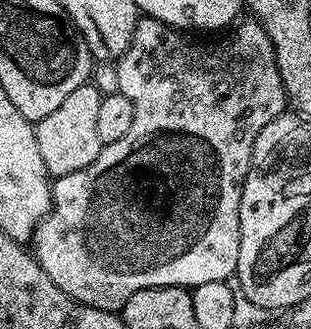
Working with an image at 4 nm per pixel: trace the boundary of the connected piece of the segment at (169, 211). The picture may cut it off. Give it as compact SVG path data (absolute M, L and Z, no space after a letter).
M143 16L133 30L133 38L121 54L115 69L117 70L117 86L129 102L133 102L133 126L129 126L129 134L125 138L117 138L117 142L105 144L103 149L85 166L85 170L73 170L73 174L58 177L51 186L51 209L39 221L33 233L33 255L35 261L53 278L53 286L65 290L69 298L81 302L85 306L97 307L100 310L118 313L129 298L137 290L156 288L157 286L177 286L192 289L201 286L201 282L230 281L237 270L237 254L241 250L241 194L243 183L251 169L251 151L253 142L257 142L257 134L273 122L273 118L284 115L288 111L287 95L281 82L281 74L277 70L277 58L273 50L273 42L269 42L269 34L262 24L254 18L243 18L230 29L228 40L219 40L216 44L202 44L201 41L186 40L184 33L168 24L157 22L151 16Z

